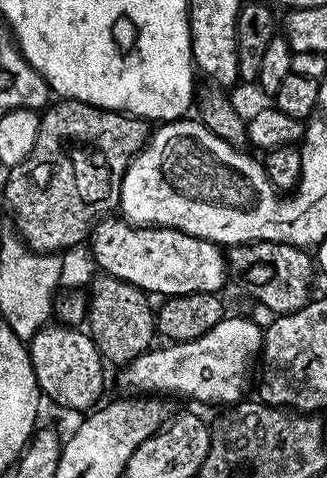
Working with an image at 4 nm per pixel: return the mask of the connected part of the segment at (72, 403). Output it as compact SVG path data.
M59 322L51 323L38 329L38 333L28 342L28 351L38 391L45 399L47 396L62 408L82 413L93 409L103 399L102 387L106 384L106 376L102 373L104 361L85 331Z

